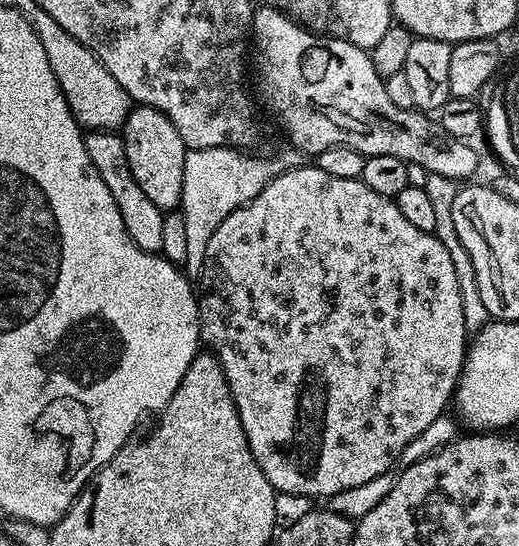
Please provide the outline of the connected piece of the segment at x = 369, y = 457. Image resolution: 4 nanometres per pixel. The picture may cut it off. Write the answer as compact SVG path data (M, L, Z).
M301 164L285 170L270 184L266 184L266 188L262 188L262 192L258 192L258 196L254 196L254 200L250 200L242 208L230 212L230 216L226 216L226 220L222 220L222 224L218 224L218 228L214 228L214 236L210 236L210 240L206 244L204 267L198 279L198 301L200 304L200 337L207 345L209 342L213 346L209 347L220 359L220 367L224 369L236 411L242 420L242 428L246 432L248 447L258 468L262 468L262 472L273 490L281 495L301 494L304 498L329 500L343 489L369 483L375 477L391 471L399 463L402 450L420 433L425 432L430 424L440 420L445 413L443 410L447 406L449 409L456 392L456 383L460 381L460 370L464 366L466 357L466 339L470 334L462 312L462 292L458 288L458 276L454 276L454 264L450 260L450 252L446 252L446 248L442 248L442 240L438 240L435 233L427 234L422 232L422 228L414 228L414 224L410 224L410 220L406 220L406 216L402 216L402 212L398 212L393 199L378 196L378 192L374 192L374 188L366 188L366 184L360 178L332 178L330 172L322 172L322 168L318 168L314 164L308 164L308 166Z

